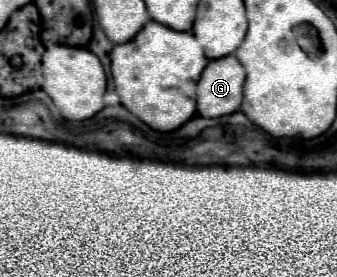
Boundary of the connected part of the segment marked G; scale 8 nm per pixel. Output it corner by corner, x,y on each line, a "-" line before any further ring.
234,55
212,59
198,81
198,115
222,117
236,113
242,103
244,67

